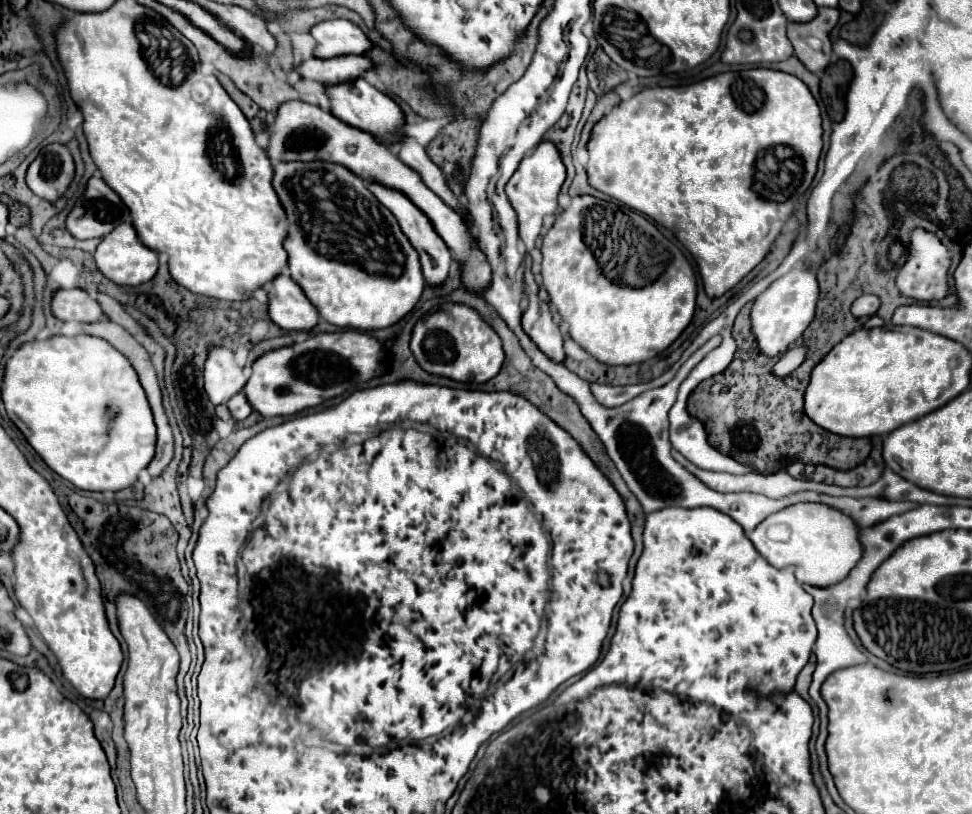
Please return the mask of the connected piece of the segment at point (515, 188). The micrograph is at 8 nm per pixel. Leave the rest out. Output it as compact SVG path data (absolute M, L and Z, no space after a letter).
M541 142L531 156L521 160L521 168L517 168L517 172L511 176L505 190L507 190L511 206L517 212L519 236L525 242L527 252L531 252L535 248L537 236L543 226L543 216L557 212L557 196L559 196L559 190L565 182L565 176L567 176L565 164L563 164L561 154L557 152L557 146L553 142Z

